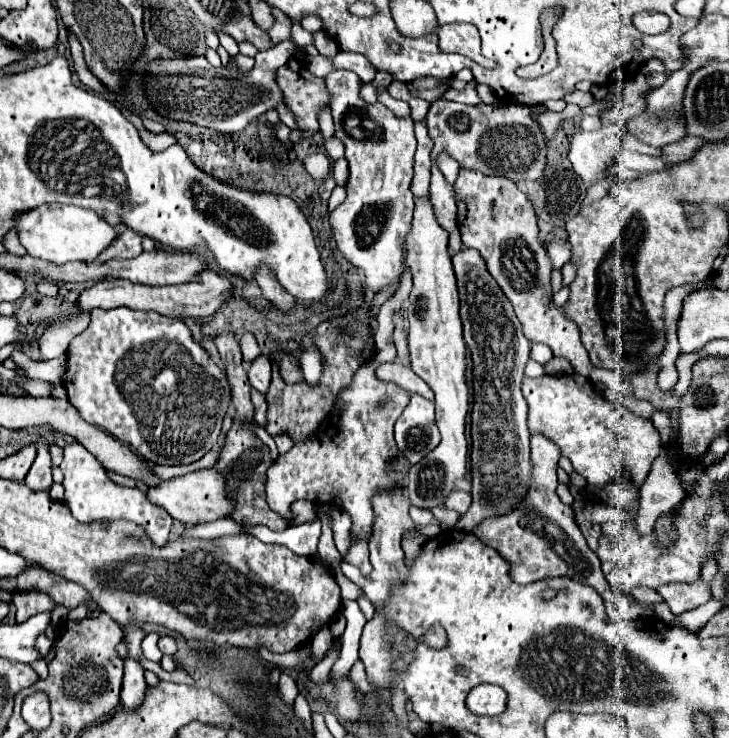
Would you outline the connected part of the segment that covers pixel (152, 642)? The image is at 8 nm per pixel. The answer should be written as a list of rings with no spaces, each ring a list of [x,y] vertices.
[[[150,633],[142,641],[141,648],[146,659],[159,663],[163,654],[157,648],[157,640],[159,640],[159,634]]]

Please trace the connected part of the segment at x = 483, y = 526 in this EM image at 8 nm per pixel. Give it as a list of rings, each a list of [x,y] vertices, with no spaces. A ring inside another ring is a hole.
[[[541,434],[531,436],[531,462],[533,462],[533,474],[529,480],[529,492],[525,492],[525,498],[505,516],[501,518],[487,518],[485,522],[479,522],[473,528],[473,534],[485,542],[487,546],[495,548],[507,562],[511,562],[511,578],[517,584],[531,584],[543,578],[557,578],[567,576],[575,582],[585,582],[587,586],[595,588],[597,594],[605,602],[607,618],[611,622],[625,622],[633,618],[645,618],[651,616],[651,608],[641,608],[629,604],[629,598],[623,594],[617,594],[607,578],[601,572],[601,562],[597,554],[587,546],[571,506],[561,504],[555,488],[557,488],[557,460],[559,460],[559,448],[543,438]],[[559,540],[559,552],[553,548],[553,544]]]

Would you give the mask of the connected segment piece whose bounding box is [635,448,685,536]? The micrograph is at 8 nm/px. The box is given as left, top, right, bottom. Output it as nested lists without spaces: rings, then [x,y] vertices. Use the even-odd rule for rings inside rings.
[[[665,448],[657,456],[647,480],[639,488],[639,512],[635,516],[637,532],[649,536],[653,524],[663,512],[671,512],[679,506],[685,492],[679,482],[679,474],[671,468],[665,456]]]

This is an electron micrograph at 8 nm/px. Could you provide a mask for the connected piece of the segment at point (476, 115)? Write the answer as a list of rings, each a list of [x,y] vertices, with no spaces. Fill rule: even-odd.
[[[437,100],[431,104],[425,122],[435,142],[433,158],[445,152],[465,168],[475,168],[475,170],[481,170],[483,174],[513,178],[515,182],[539,180],[543,176],[543,170],[547,166],[547,140],[539,122],[533,118],[531,108],[525,104],[511,104],[507,108],[499,108],[499,106],[489,106],[489,104],[467,106],[467,104],[459,104],[451,100]]]

